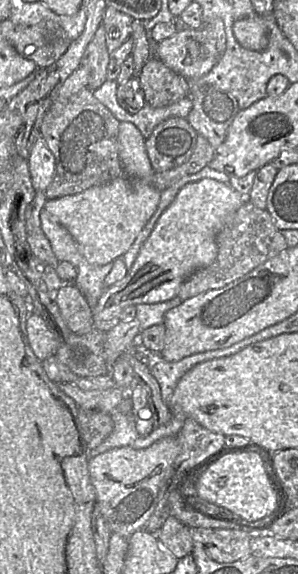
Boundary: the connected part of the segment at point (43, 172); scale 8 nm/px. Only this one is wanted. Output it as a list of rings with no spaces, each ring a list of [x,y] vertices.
[[[41,135],[31,144],[27,161],[35,191],[45,191],[54,178],[55,158]]]

